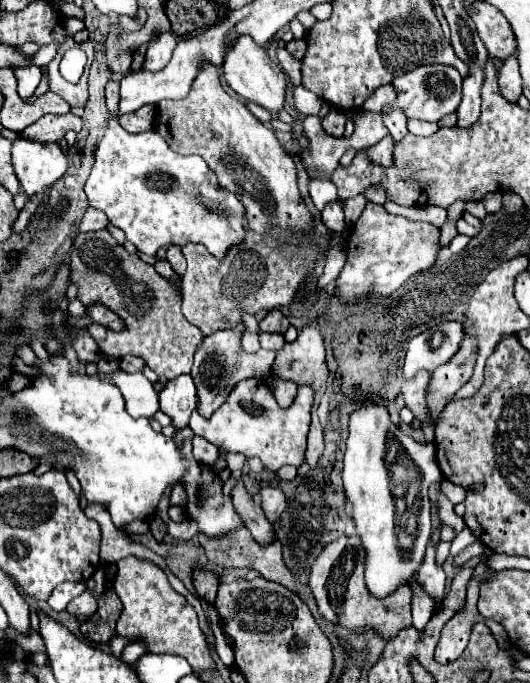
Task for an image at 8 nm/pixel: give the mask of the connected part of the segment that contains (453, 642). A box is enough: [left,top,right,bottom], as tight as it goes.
[435,579,483,663]

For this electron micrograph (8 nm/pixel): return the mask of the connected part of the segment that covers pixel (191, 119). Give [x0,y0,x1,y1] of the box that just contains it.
[155,65,311,233]

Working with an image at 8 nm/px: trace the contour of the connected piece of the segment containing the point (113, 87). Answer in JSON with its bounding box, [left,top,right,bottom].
[105,81,119,117]

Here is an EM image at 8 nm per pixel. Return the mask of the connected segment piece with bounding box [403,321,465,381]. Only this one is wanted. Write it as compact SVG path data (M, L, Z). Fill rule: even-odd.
M457 321L441 323L413 337L403 359L403 379L411 381L419 371L433 373L439 365L445 365L461 349L463 337L463 325Z

